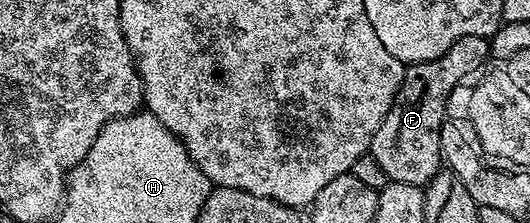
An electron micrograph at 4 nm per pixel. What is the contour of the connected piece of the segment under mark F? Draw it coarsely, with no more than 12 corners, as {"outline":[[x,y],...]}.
{"outline":[[467,35],[405,66],[370,148],[388,180],[441,170],[452,90],[489,55]]}

